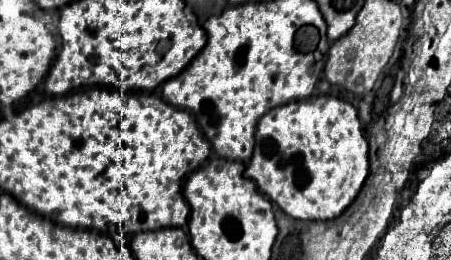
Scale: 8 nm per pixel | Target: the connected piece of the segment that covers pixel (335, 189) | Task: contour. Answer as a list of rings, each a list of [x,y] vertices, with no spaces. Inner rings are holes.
[[[321,95],[273,107],[259,121],[255,151],[245,175],[289,217],[327,221],[339,217],[357,197],[369,173],[369,145],[357,109]]]

